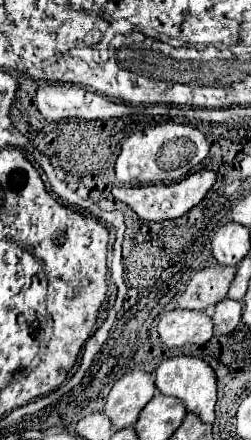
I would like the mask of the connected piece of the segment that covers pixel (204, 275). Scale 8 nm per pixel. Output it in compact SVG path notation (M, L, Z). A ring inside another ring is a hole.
M211 266L199 270L191 280L187 290L179 298L181 308L189 310L205 310L227 298L229 284L235 276L235 268L229 266Z

